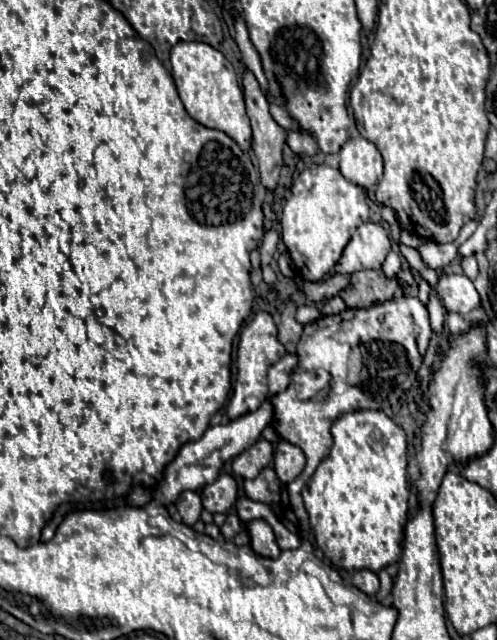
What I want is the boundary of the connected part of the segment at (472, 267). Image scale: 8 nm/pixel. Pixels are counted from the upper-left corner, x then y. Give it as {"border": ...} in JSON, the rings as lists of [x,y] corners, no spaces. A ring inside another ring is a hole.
{"border":[[[462,257],[460,259],[460,265],[462,265],[462,271],[464,271],[464,275],[468,279],[472,279],[472,277],[478,275],[478,263],[476,263],[474,257]]]}

